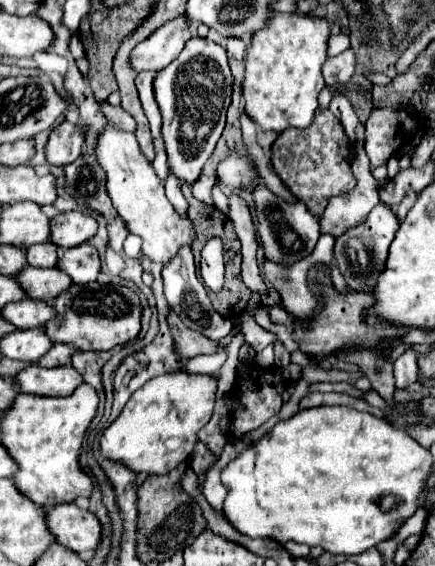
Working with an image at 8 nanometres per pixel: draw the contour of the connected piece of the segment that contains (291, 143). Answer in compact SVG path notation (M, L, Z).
M317 109L317 115L313 117L313 123L309 127L289 127L289 131L283 131L271 147L271 163L275 171L287 187L293 187L293 193L307 205L309 213L315 217L323 215L331 197L343 195L355 187L355 177L347 161L349 153L343 145L349 145L349 139L341 123L329 109Z

